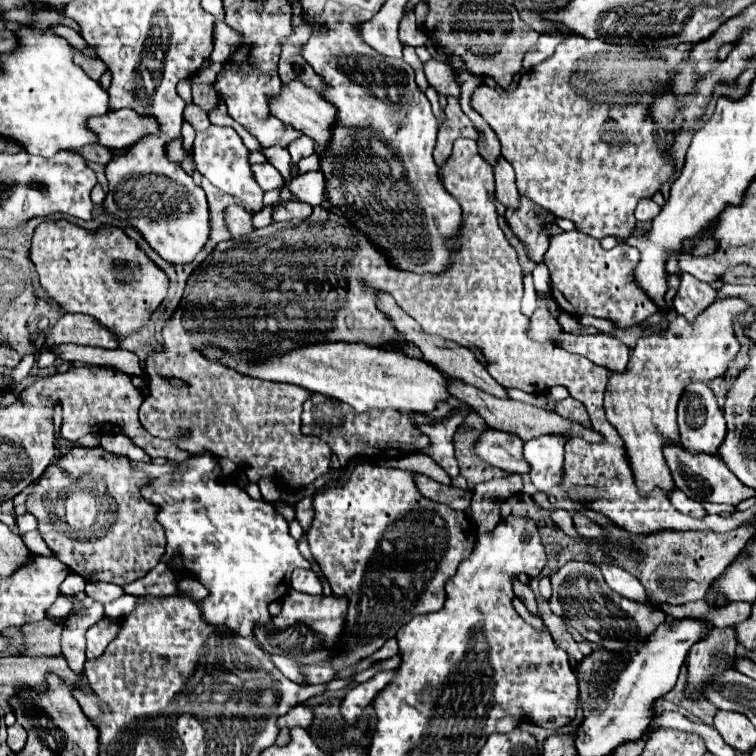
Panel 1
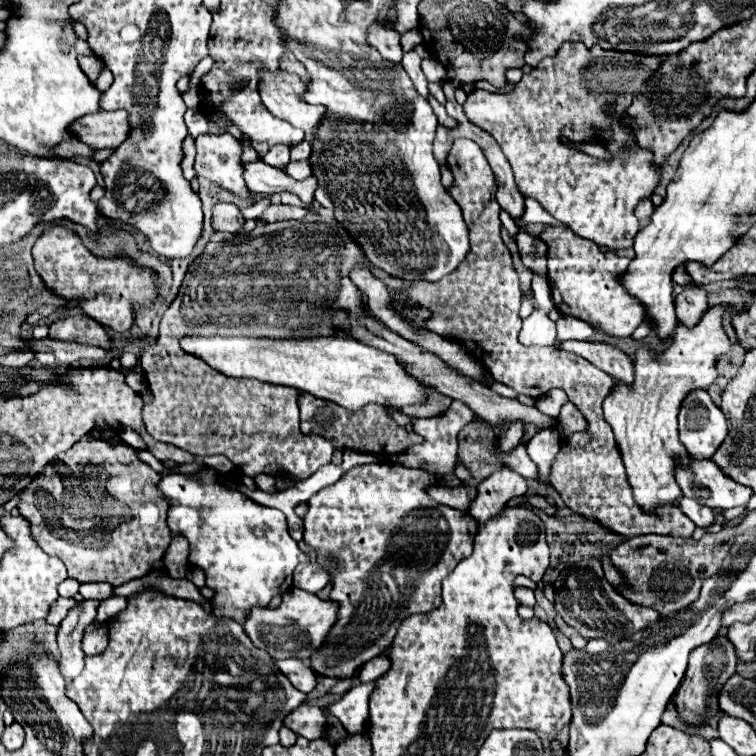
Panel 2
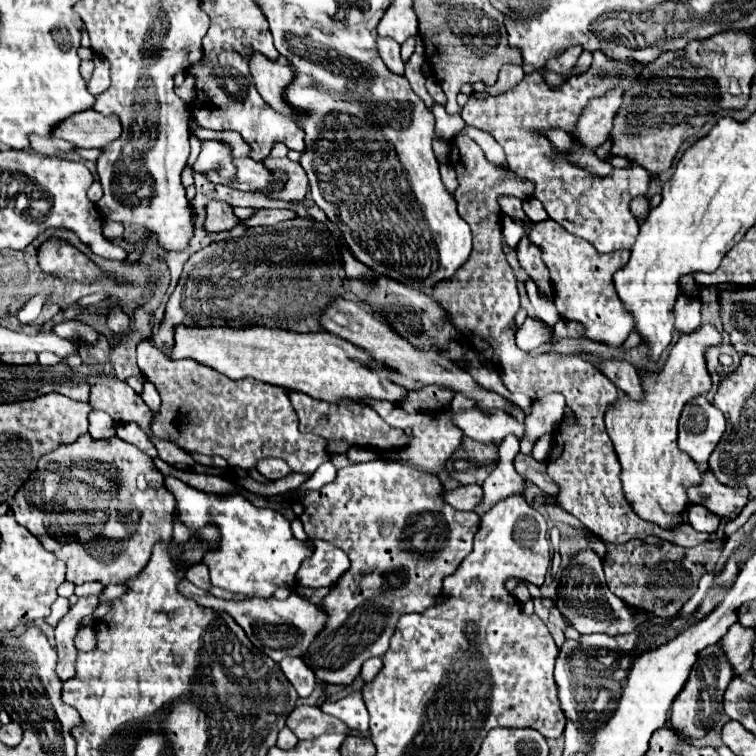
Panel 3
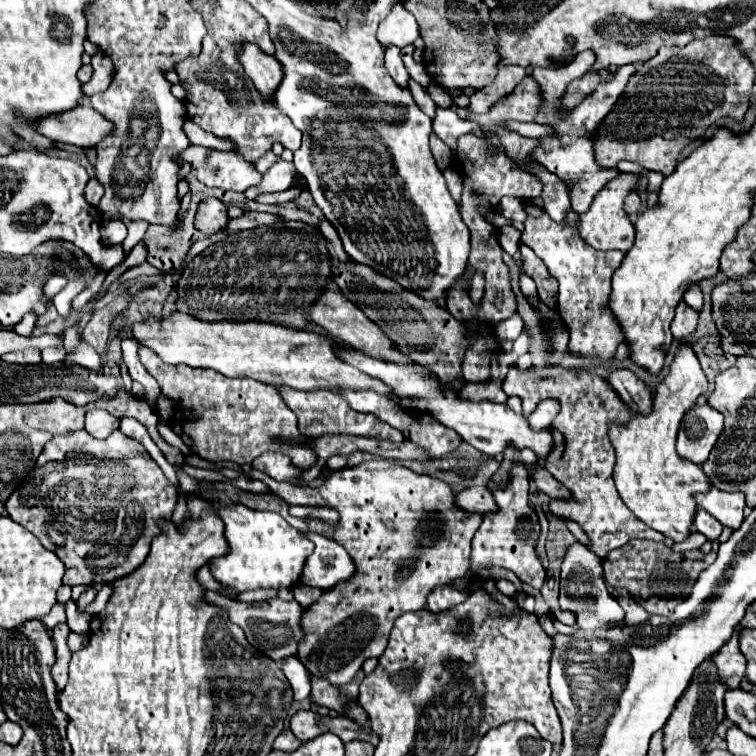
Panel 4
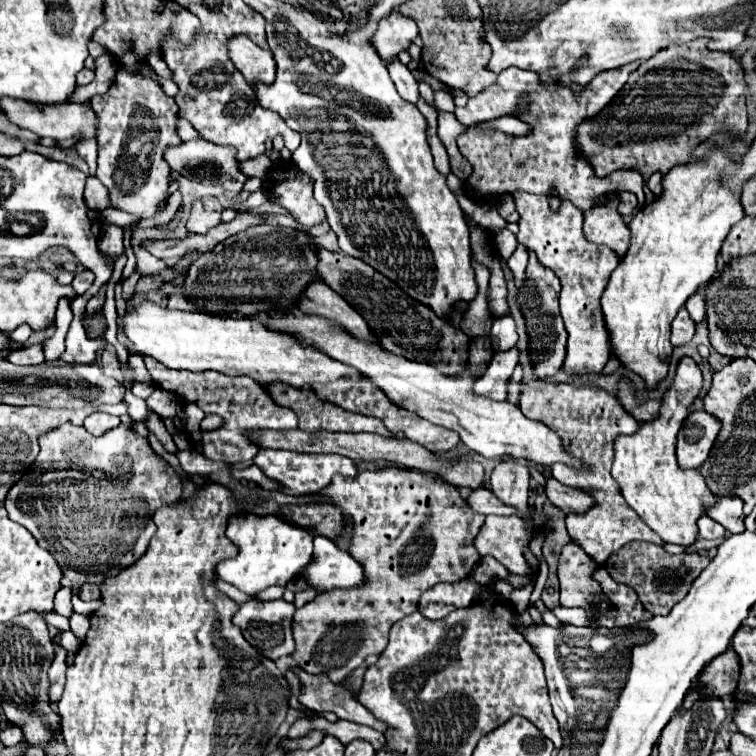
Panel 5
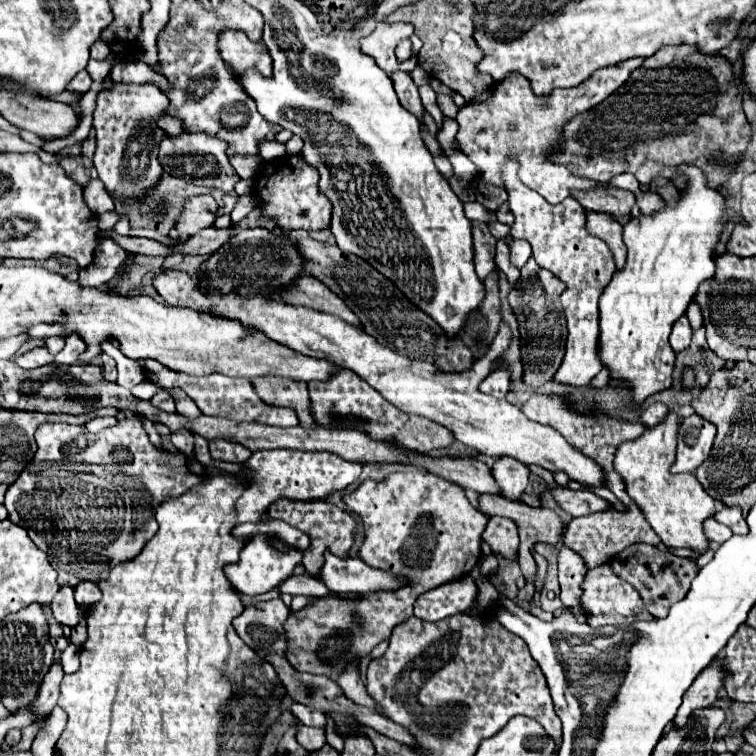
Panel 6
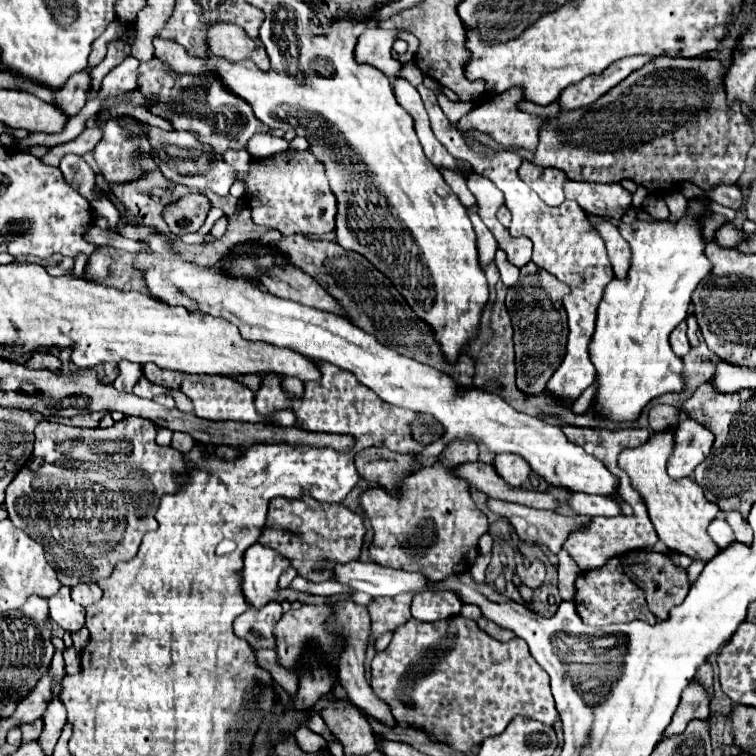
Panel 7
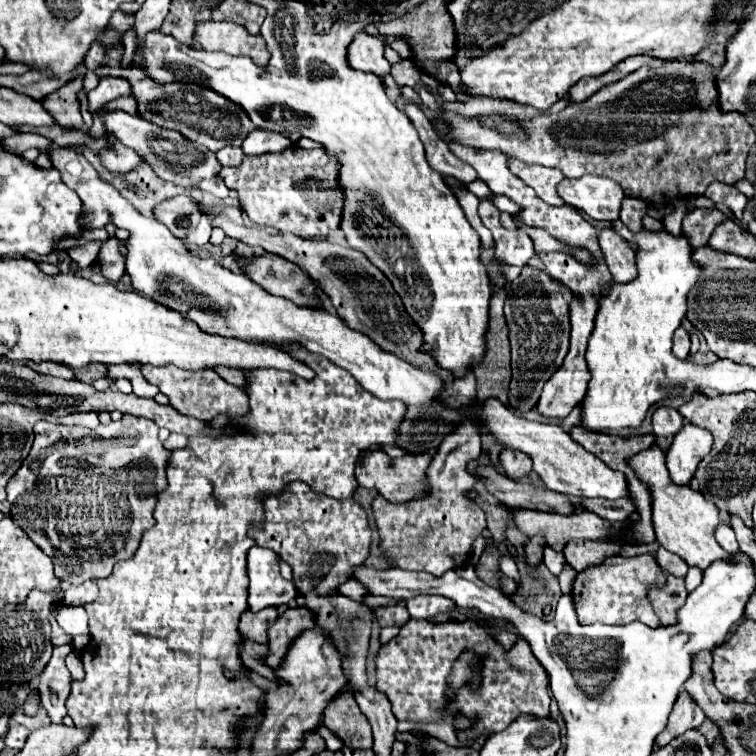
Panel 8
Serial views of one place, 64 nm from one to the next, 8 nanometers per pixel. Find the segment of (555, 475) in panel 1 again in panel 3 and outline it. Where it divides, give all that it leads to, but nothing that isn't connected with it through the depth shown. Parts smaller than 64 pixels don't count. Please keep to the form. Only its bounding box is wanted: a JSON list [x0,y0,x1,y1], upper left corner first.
[532,434,554,462]

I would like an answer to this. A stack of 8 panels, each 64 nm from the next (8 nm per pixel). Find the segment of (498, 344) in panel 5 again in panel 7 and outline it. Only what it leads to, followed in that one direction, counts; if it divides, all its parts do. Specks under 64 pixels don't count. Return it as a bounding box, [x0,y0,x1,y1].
[134,230,618,496]

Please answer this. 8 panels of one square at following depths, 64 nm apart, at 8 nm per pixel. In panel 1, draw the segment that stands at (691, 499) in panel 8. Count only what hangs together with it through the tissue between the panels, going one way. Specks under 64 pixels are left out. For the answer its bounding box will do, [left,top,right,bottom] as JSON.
[604,298,748,496]

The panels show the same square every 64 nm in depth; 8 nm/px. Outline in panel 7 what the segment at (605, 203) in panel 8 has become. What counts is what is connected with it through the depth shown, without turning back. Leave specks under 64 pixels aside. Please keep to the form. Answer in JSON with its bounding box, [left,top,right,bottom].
[566,182,632,220]

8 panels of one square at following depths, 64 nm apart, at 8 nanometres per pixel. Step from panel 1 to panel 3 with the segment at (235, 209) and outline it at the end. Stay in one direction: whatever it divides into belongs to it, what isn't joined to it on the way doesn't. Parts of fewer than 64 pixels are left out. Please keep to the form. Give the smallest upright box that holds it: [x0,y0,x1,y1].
[204,200,240,232]

